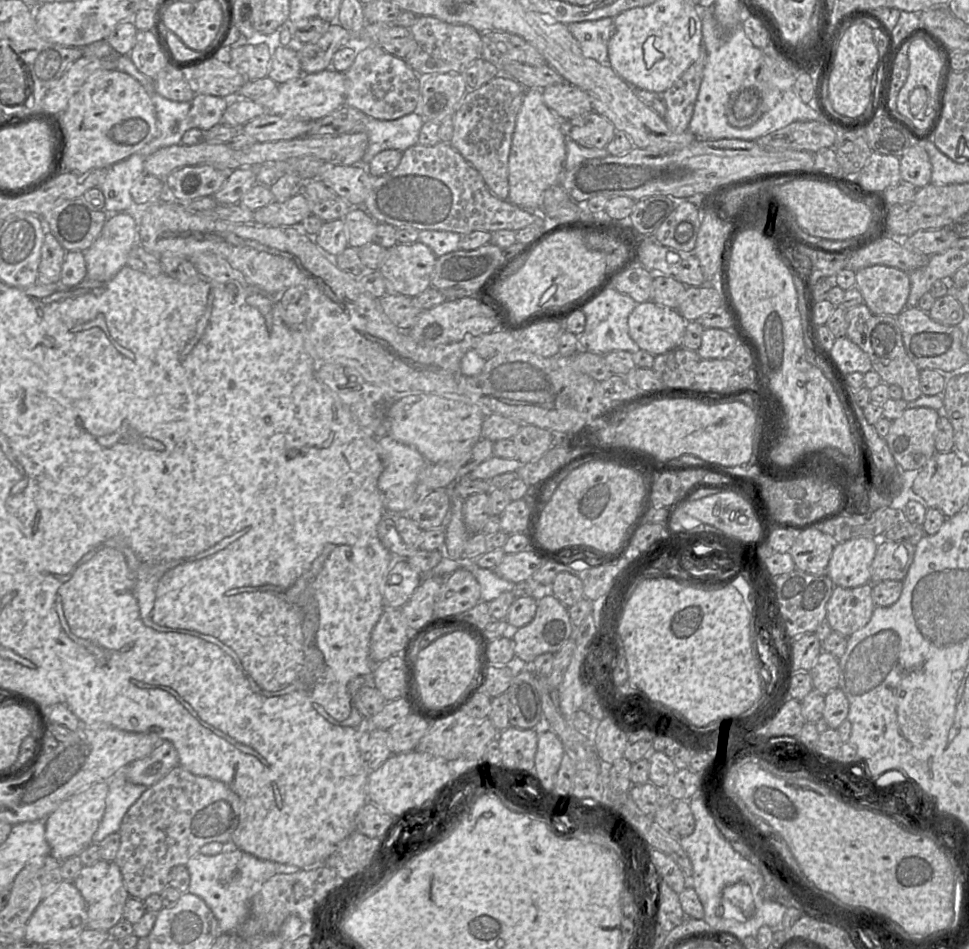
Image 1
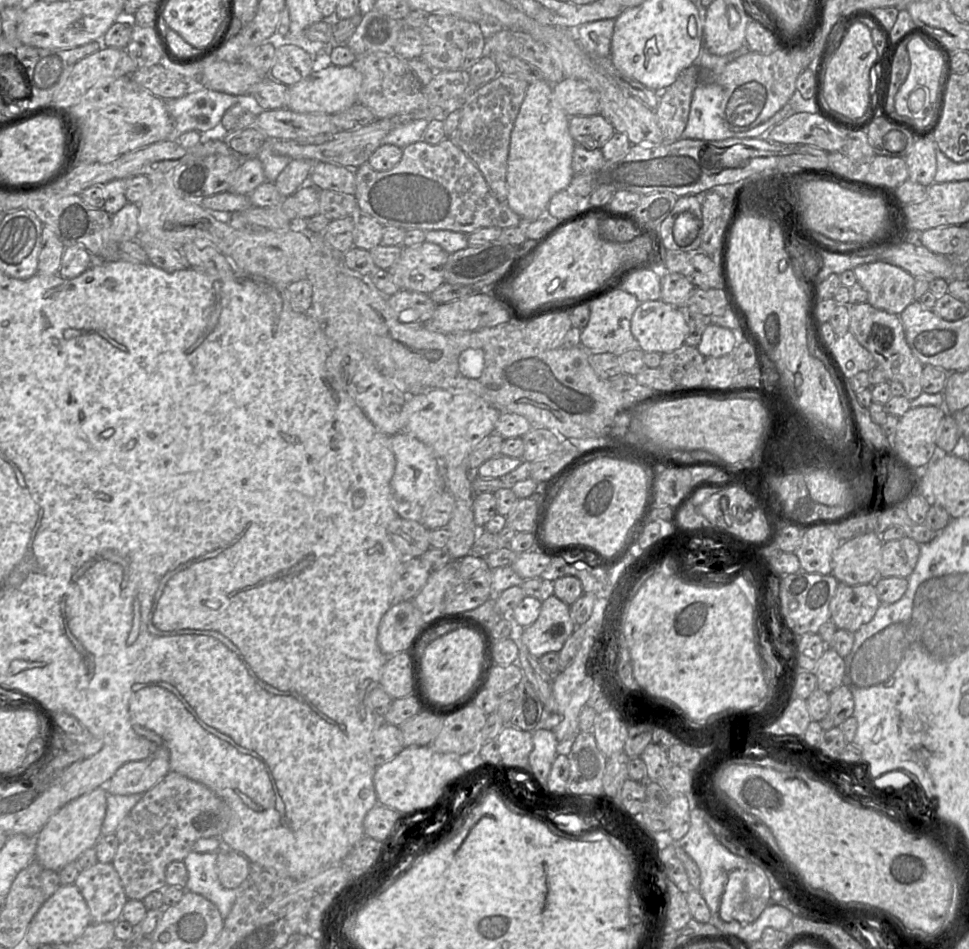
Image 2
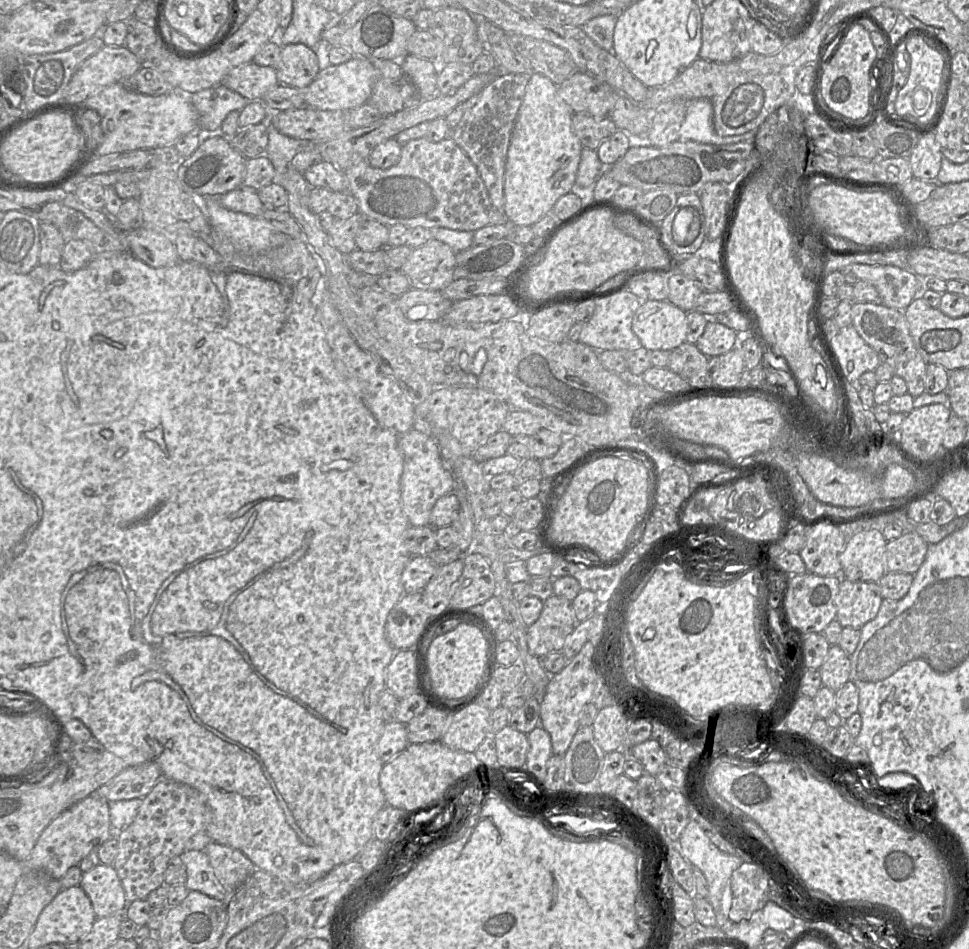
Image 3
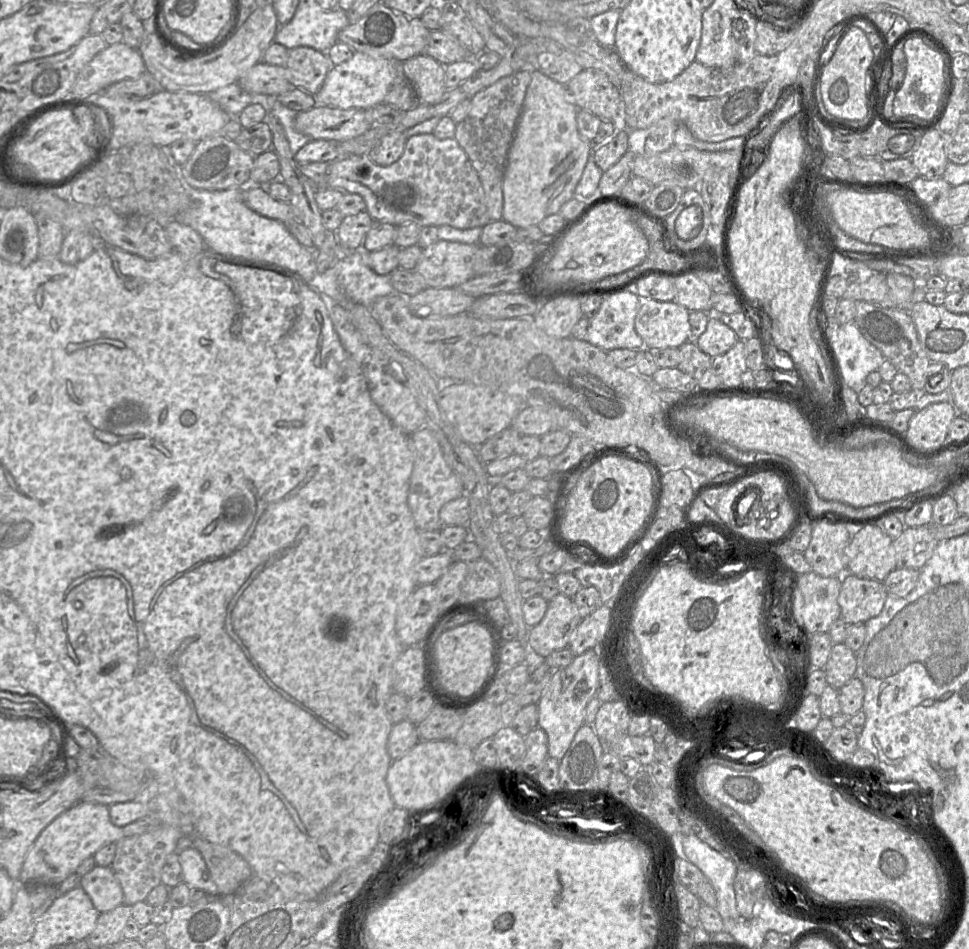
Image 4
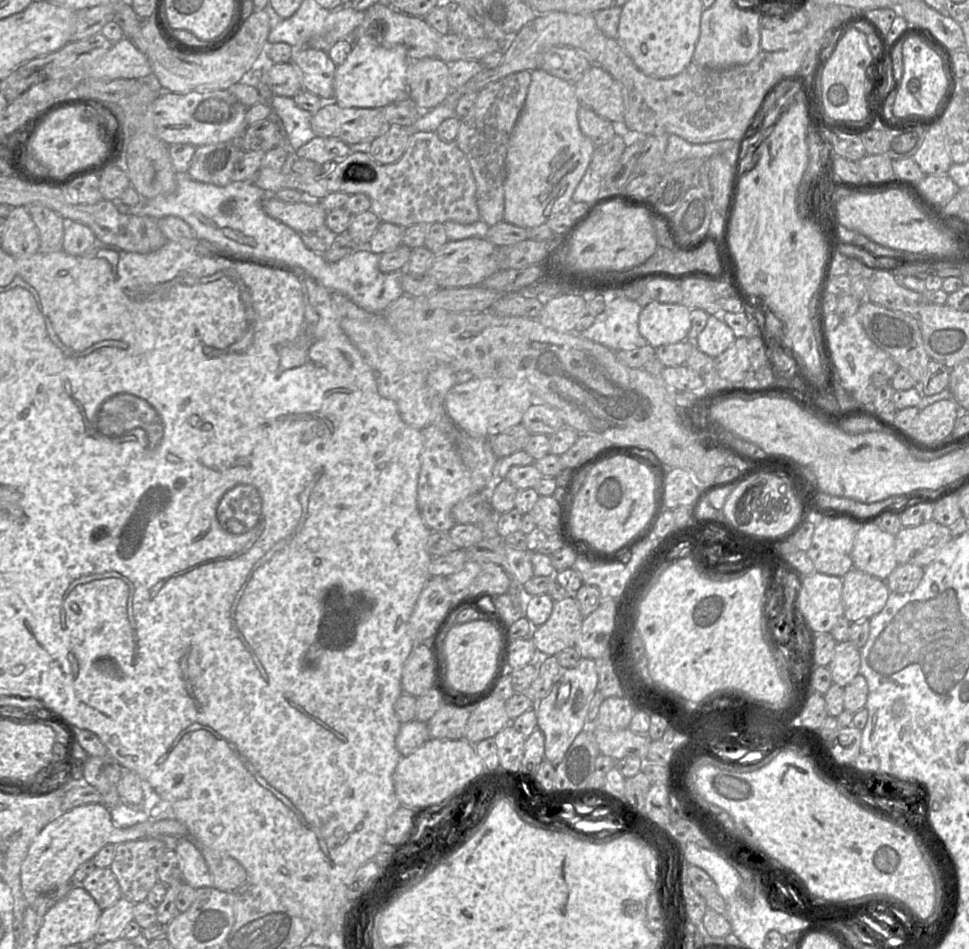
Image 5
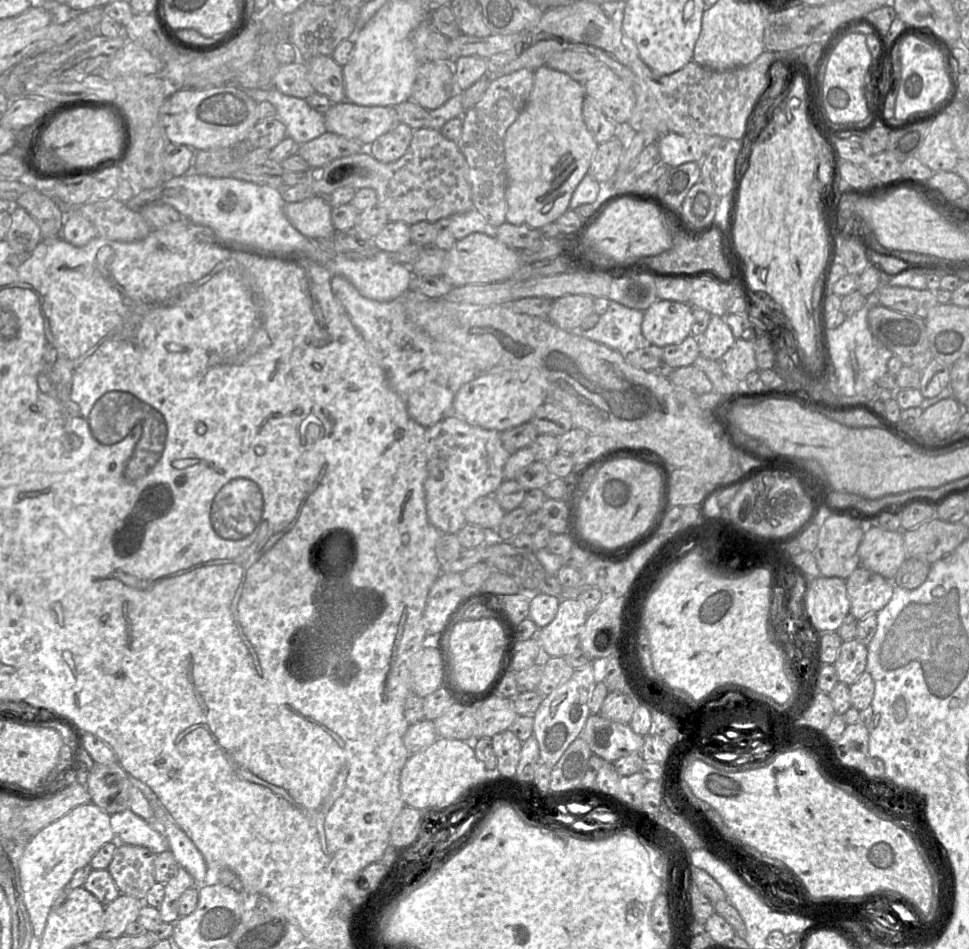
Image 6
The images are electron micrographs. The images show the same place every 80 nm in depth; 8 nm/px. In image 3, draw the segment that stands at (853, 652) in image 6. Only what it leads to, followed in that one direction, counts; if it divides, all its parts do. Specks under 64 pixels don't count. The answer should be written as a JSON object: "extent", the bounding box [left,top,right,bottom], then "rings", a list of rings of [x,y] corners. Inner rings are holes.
{"extent":[819,645,850,692],"rings":[[[830,645],[828,654],[819,669],[822,685],[837,692],[850,676],[850,656],[837,645]]]}

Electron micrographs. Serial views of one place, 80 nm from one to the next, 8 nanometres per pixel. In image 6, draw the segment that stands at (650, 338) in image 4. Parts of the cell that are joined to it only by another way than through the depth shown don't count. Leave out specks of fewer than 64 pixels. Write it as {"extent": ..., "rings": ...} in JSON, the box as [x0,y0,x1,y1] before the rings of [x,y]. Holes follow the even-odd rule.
{"extent":[642,299,692,348],"rings":[[[658,299],[644,311],[642,334],[651,345],[661,348],[679,344],[691,334],[692,312],[689,303]]]}

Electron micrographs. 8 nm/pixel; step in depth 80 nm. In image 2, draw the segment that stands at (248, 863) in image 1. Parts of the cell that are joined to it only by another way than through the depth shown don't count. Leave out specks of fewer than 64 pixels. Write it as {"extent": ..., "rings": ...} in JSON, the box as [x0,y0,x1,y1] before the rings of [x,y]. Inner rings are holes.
{"extent":[184,851,242,919],"rings":[[[192,851],[184,859],[188,871],[186,891],[194,892],[211,901],[225,919],[230,913],[242,886],[227,889],[221,884],[216,871],[217,852]]]}

